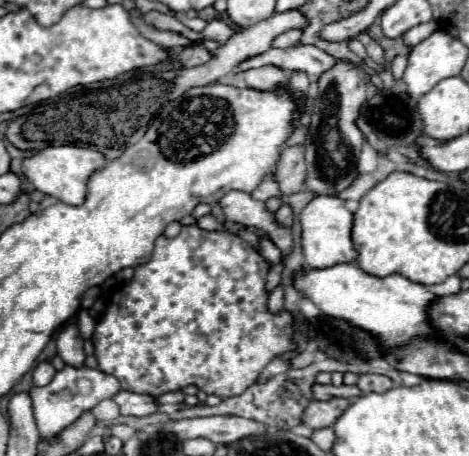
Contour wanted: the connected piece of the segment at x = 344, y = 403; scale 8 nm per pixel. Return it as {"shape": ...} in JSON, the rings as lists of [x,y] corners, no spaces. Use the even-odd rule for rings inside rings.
{"shape":[[[332,398],[332,400],[326,400],[326,402],[312,400],[308,404],[308,410],[304,410],[302,424],[310,426],[314,430],[332,426],[344,414],[344,410],[348,406],[350,406],[350,400],[346,400],[346,398]]]}

